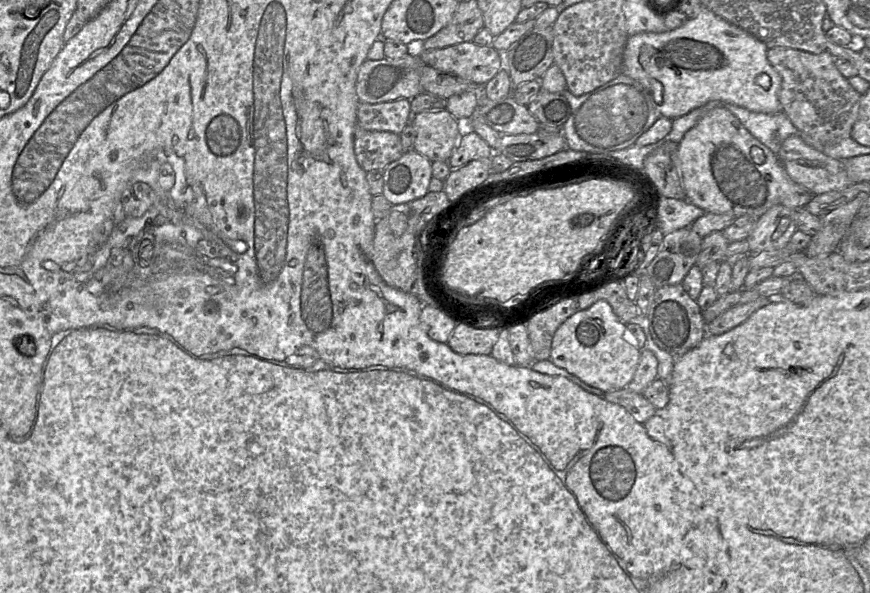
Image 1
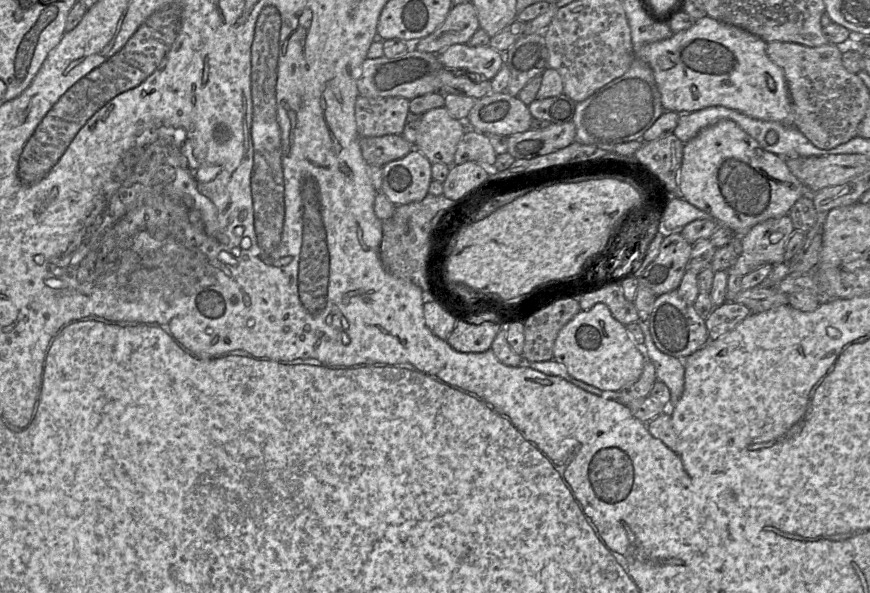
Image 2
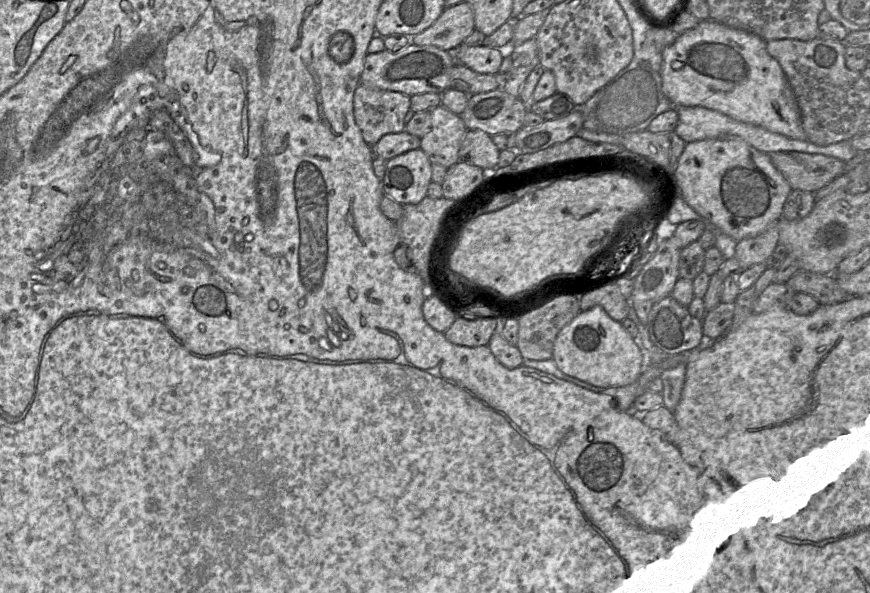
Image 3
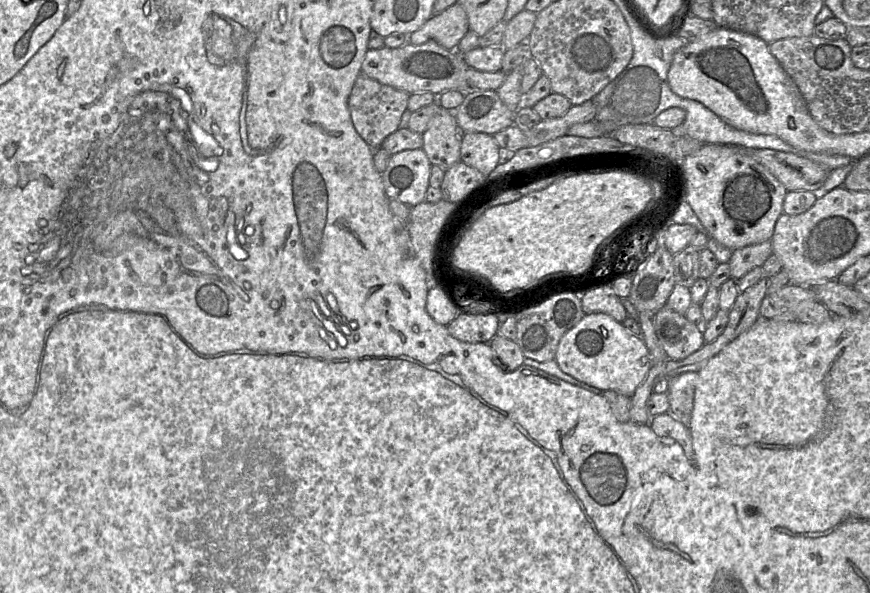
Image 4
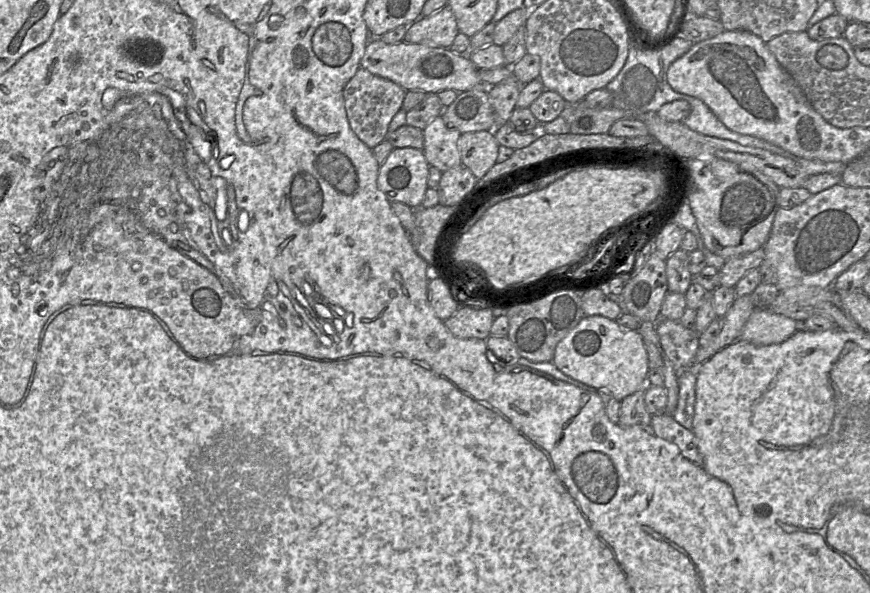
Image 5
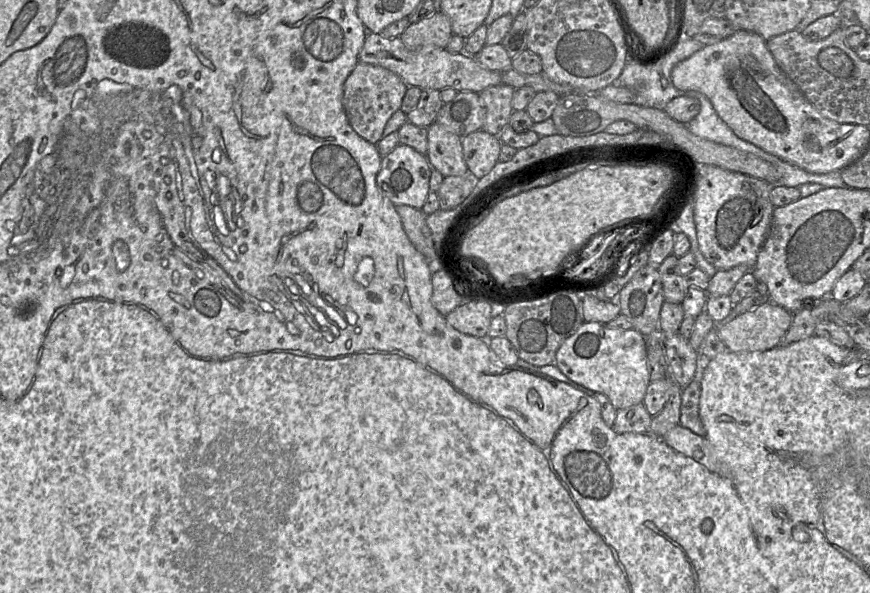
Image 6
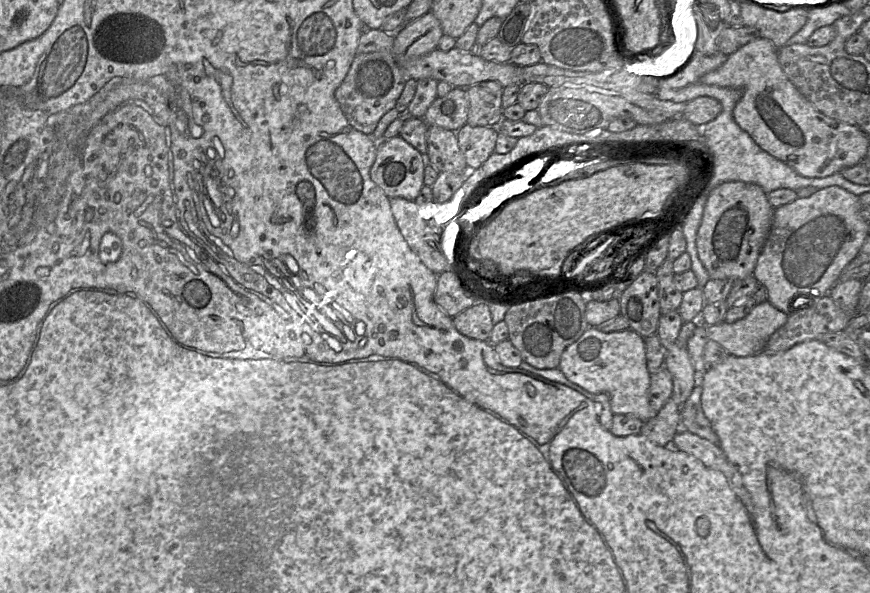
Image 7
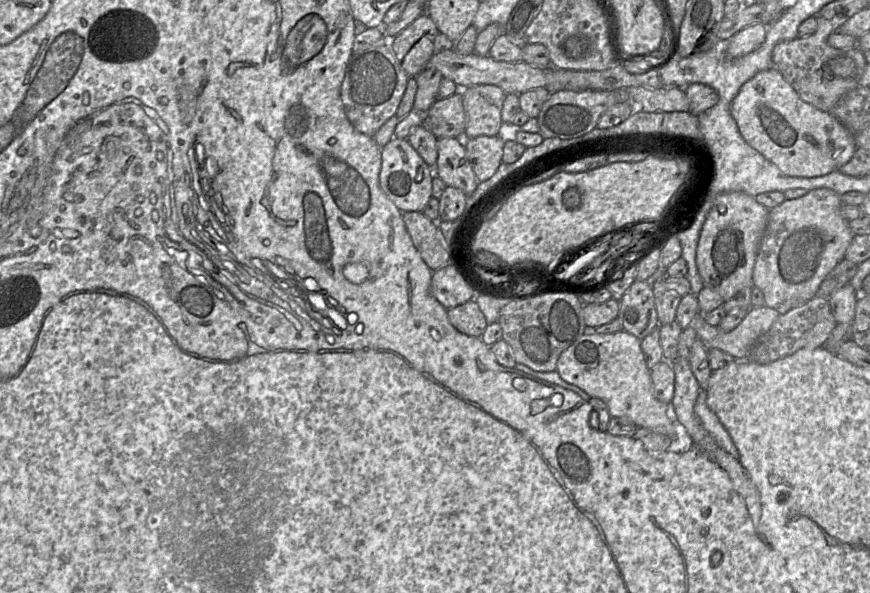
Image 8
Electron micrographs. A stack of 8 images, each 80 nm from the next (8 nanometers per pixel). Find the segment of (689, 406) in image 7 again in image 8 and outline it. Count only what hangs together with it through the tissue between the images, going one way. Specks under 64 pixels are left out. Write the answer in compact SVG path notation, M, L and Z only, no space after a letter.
M700 389L694 406L696 415L699 417L703 427L713 437L719 447L738 459L739 451L736 445L717 415L708 407L706 399L706 390Z

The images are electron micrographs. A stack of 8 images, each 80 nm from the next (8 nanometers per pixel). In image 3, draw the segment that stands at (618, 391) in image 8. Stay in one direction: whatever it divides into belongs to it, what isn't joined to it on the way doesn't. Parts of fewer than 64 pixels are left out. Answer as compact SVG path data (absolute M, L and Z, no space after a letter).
M594 306L578 315L559 332L553 360L566 375L600 388L634 384L646 367L640 347L621 322L613 320L601 306Z

